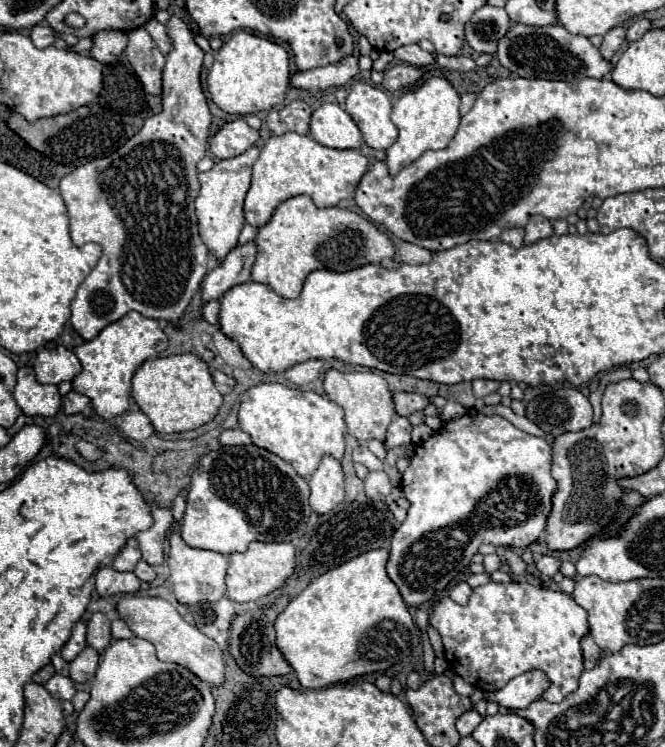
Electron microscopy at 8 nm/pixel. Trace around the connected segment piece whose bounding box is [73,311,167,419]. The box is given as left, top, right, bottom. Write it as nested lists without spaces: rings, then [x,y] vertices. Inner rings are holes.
[[[129,311],[123,319],[107,325],[95,339],[85,341],[75,349],[75,355],[79,357],[83,371],[73,379],[73,389],[81,395],[87,395],[101,417],[113,419],[125,413],[129,407],[131,377],[135,369],[145,359],[157,357],[165,349],[167,335],[161,331],[159,321],[145,317],[137,311]]]

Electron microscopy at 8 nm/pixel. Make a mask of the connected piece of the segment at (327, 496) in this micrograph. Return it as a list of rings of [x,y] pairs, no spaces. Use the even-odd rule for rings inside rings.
[[[325,455],[317,467],[317,471],[309,479],[311,487],[311,497],[309,503],[313,511],[317,513],[329,513],[335,505],[343,501],[343,469],[339,459]]]

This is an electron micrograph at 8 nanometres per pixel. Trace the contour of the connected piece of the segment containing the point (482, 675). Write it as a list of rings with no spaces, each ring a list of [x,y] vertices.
[[[491,581],[475,587],[467,605],[457,605],[453,599],[443,597],[432,608],[429,625],[435,627],[443,639],[449,669],[485,693],[505,687],[513,677],[531,669],[541,669],[551,679],[551,687],[545,691],[545,701],[549,703],[563,701],[579,687],[579,677],[583,673],[583,655],[579,643],[589,633],[589,623],[587,611],[563,591],[553,591],[545,585],[533,585],[527,581]]]

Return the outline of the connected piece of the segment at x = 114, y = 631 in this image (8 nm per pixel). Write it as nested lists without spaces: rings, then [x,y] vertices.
[[[119,619],[111,623],[111,635],[113,635],[113,639],[131,639],[133,637],[131,629],[123,621],[119,621]]]

